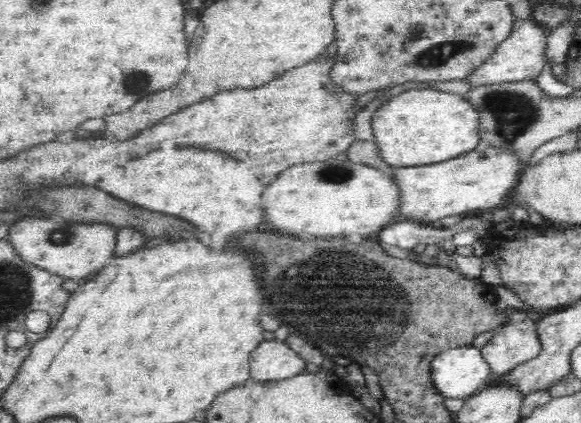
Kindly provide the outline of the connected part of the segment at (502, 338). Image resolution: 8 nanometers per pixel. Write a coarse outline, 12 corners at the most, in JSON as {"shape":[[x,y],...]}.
{"shape":[[527,311],[505,314],[481,349],[495,376],[543,350]]}

